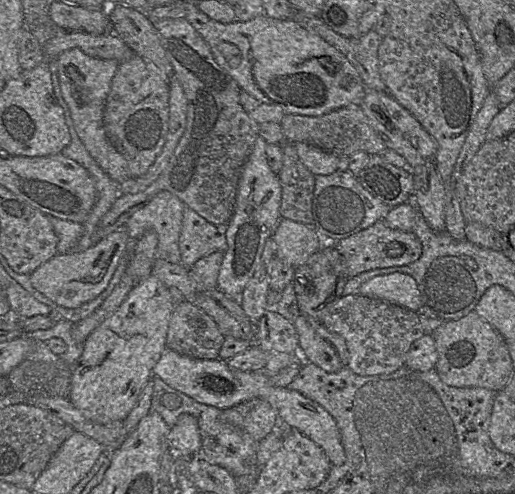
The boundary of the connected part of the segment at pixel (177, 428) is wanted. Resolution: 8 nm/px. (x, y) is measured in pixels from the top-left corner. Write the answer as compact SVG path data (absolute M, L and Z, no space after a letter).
M187 413L181 414L176 423L170 427L168 443L169 449L178 456L198 455L201 449L201 437L197 419Z

